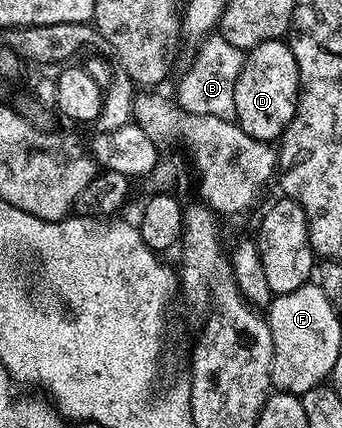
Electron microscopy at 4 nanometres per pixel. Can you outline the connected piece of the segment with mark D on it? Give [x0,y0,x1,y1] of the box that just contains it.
[235,39,300,141]

